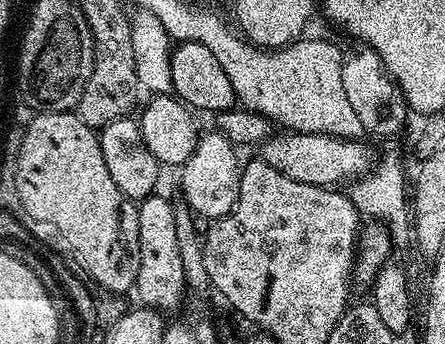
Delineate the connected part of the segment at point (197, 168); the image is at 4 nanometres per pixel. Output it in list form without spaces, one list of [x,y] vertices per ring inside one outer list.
[[[209,131],[209,135],[201,134],[197,138],[194,153],[182,164],[179,172],[180,187],[184,190],[185,201],[189,203],[185,204],[204,221],[221,219],[232,212],[238,197],[242,170],[241,160],[236,160],[237,148],[234,144],[221,131]]]

